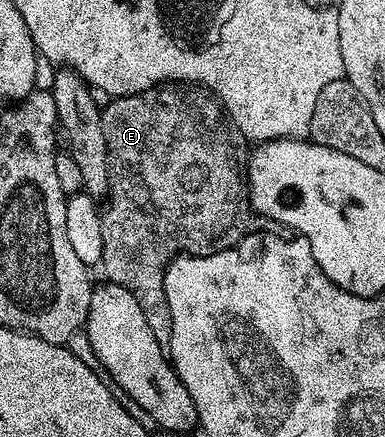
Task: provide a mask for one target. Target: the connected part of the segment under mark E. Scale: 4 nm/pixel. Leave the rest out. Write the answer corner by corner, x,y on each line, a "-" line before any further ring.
158,85
149,87
134,95
118,95
110,98
101,107
101,124
103,125
103,141
107,143
107,161
109,162
109,193
101,211
101,229
103,231
103,257
100,270
105,270
104,278
115,285
123,285
139,301
139,309
143,309
143,317
147,317
147,325
151,325
151,333
155,333
155,341
168,348
169,345
169,306
165,300
165,269
172,259
184,253
187,255
210,255
216,251
226,251
235,247
239,240
258,230
259,216
249,203
249,165
250,144
239,133
234,123
229,122
225,108
217,100
216,95
196,85

